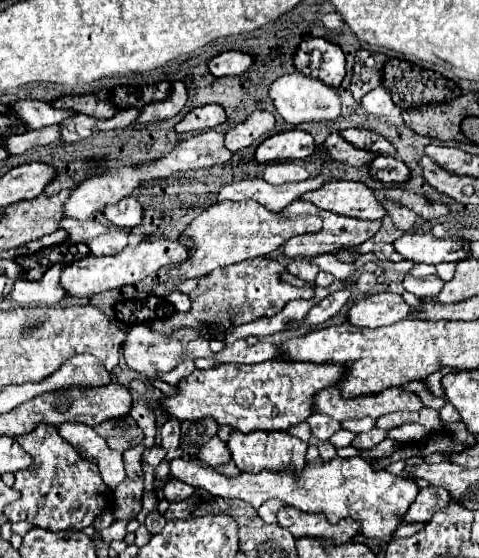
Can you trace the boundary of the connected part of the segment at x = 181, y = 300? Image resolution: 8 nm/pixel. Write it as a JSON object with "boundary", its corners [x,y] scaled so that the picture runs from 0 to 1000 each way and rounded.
{"boundary":[[[363,522],[353,529],[344,530],[370,557],[392,559],[399,550],[399,541],[392,527],[384,527],[372,522]]]}

